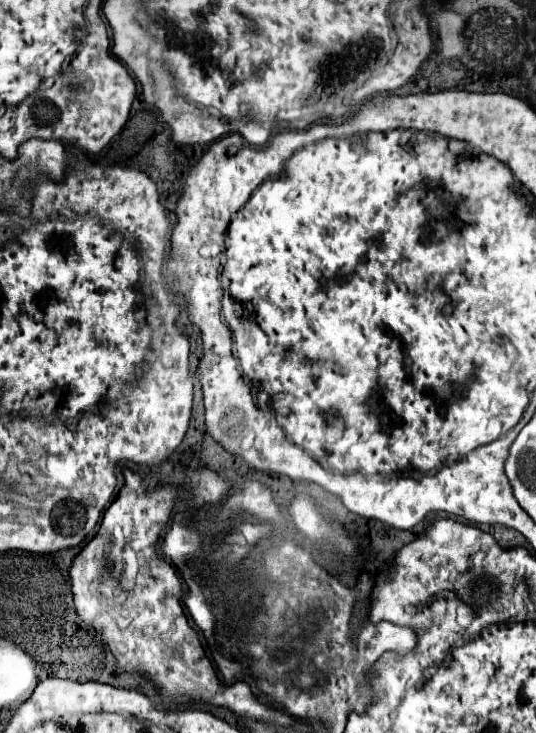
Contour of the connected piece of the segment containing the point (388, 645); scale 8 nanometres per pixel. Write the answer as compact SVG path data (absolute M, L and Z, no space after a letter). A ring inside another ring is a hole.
M378 623L376 631L382 631L382 649L374 651L374 655L370 659L376 659L376 655L384 653L384 651L398 651L398 653L406 653L416 645L416 633L412 633L412 629L408 627L398 627L392 623Z

